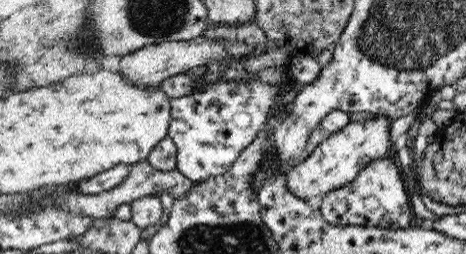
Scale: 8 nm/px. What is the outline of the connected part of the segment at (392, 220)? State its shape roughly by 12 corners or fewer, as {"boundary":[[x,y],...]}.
{"boundary":[[395,158],[370,161],[323,195],[331,225],[410,227]]}

